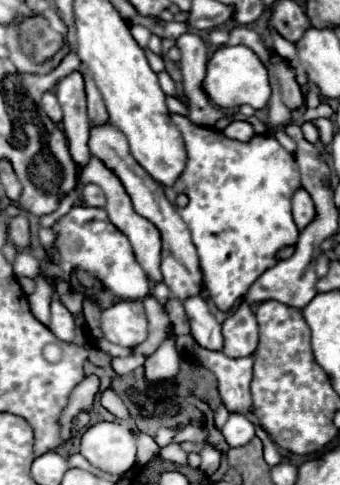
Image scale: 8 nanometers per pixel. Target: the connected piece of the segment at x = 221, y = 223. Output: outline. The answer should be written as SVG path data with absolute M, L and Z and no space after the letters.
M174 114L172 124L182 132L188 160L182 176L168 188L164 188L166 198L174 204L176 196L180 192L186 192L190 202L186 208L176 208L180 218L186 222L192 242L200 256L200 268L204 274L204 288L208 290L214 304L228 312L232 304L248 292L250 284L268 268L276 264L274 254L286 246L294 244L298 240L300 230L296 228L292 220L290 200L292 194L300 188L300 174L298 164L292 154L288 154L280 142L270 134L256 134L250 142L236 142L220 136L216 128L200 128L192 124L186 116Z

